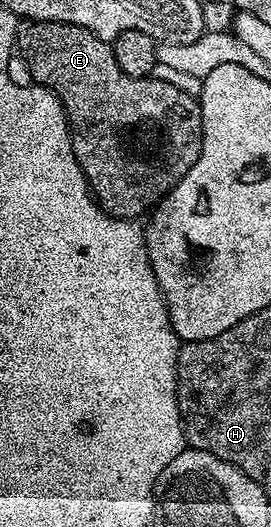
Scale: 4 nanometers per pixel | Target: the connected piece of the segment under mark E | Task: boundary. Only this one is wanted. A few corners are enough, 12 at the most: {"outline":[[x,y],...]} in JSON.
{"outline":[[31,21],[17,55],[67,110],[99,207],[138,220],[203,144],[196,96]]}

